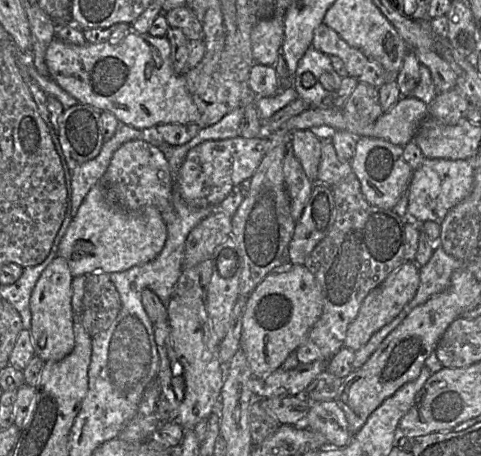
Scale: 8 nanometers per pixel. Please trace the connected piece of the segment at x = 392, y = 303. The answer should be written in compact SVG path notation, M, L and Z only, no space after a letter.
M404 262L372 289L361 303L355 319L349 324L344 347L353 351L362 348L372 335L390 323L415 296L420 283L419 268L414 262Z

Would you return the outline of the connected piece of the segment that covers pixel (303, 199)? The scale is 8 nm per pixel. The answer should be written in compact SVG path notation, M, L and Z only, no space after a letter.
M287 152L284 157L283 175L290 198L292 217L297 222L311 195L314 183L307 177L293 152Z

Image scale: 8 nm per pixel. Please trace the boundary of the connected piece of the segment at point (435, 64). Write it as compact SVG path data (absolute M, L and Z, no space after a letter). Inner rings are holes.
M425 48L411 49L414 51L420 64L426 66L431 73L437 94L456 89L456 76L449 64L434 50Z

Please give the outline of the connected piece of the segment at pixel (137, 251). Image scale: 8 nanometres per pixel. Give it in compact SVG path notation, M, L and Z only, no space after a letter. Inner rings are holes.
M102 182L92 186L62 238L57 255L63 257L73 277L93 272L123 272L155 259L166 243L167 227L153 206L129 211L109 201Z

